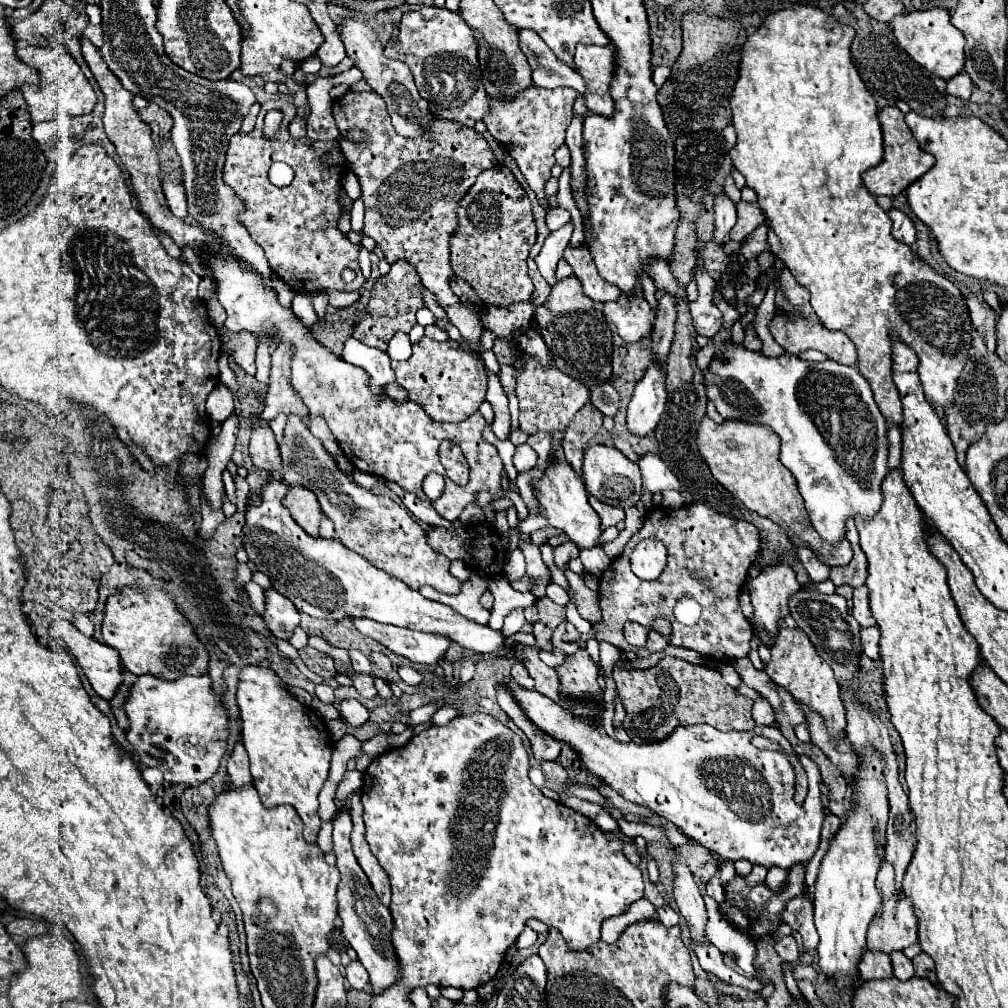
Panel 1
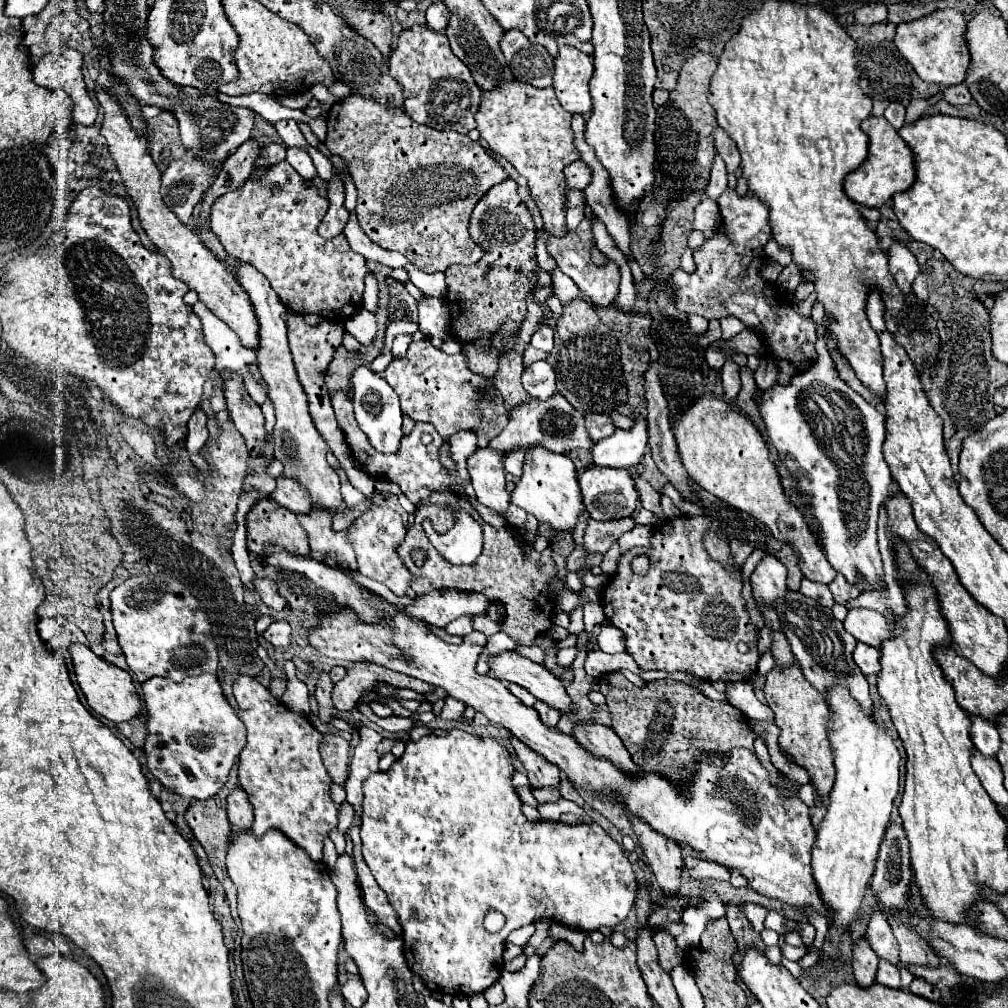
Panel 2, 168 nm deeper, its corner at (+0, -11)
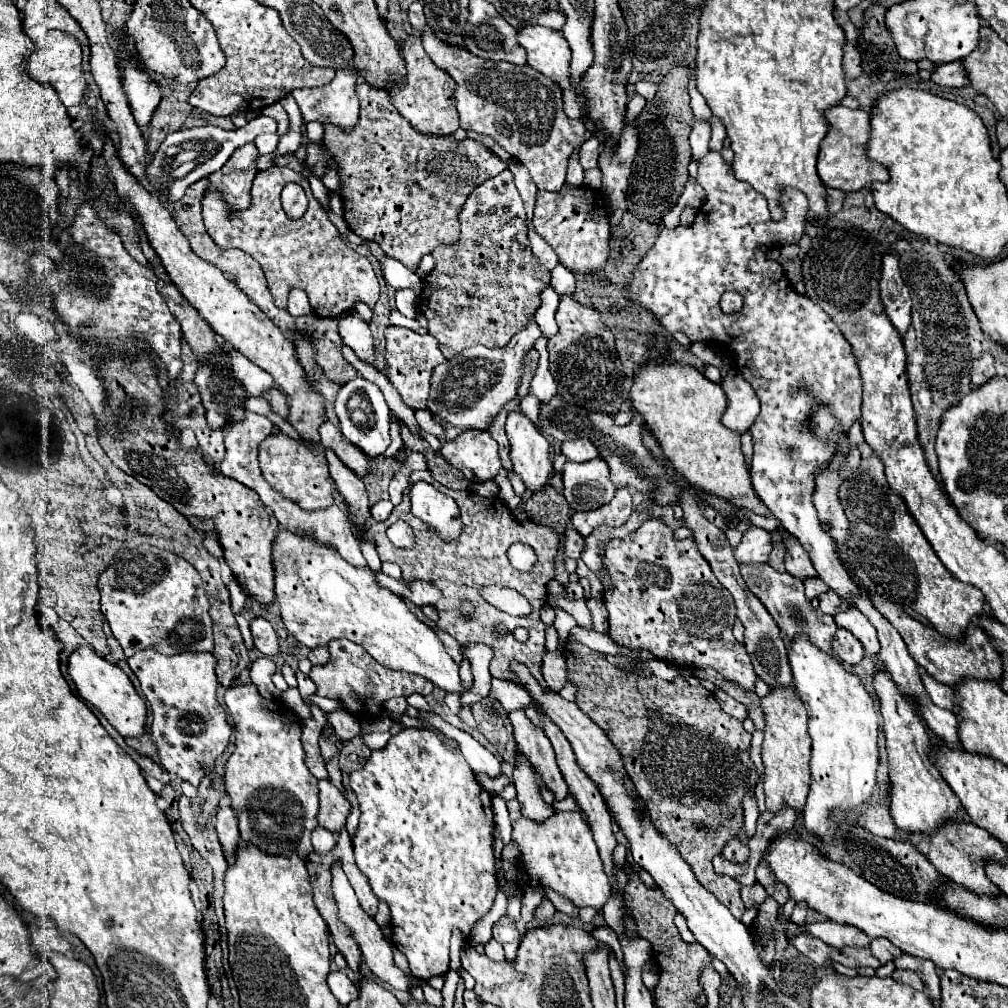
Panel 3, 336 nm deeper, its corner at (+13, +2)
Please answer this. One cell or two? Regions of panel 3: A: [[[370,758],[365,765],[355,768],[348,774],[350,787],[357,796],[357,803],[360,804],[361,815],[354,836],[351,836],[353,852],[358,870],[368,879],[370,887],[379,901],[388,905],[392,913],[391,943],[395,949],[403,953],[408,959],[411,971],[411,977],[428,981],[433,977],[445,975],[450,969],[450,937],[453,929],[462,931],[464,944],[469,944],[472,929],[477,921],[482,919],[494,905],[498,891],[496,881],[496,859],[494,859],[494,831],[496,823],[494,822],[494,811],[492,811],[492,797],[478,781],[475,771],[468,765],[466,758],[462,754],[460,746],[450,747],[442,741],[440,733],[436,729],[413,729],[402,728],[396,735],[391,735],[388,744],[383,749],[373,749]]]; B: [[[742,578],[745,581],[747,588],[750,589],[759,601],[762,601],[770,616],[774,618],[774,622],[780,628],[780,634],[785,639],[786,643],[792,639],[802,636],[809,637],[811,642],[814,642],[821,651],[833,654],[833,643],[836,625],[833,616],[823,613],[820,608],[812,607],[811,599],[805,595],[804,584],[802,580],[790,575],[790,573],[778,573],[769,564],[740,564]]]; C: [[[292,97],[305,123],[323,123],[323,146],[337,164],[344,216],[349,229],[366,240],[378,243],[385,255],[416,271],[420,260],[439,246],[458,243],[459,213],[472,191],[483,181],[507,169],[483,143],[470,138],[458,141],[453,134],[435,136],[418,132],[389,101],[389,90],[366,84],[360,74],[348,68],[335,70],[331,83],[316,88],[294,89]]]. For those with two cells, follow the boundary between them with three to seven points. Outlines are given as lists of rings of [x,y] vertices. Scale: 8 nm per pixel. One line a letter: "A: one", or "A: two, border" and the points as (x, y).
A: one
B: one
C: two, border (360, 78), (354, 85), (358, 99), (355, 123), (345, 129), (328, 121), (323, 124)

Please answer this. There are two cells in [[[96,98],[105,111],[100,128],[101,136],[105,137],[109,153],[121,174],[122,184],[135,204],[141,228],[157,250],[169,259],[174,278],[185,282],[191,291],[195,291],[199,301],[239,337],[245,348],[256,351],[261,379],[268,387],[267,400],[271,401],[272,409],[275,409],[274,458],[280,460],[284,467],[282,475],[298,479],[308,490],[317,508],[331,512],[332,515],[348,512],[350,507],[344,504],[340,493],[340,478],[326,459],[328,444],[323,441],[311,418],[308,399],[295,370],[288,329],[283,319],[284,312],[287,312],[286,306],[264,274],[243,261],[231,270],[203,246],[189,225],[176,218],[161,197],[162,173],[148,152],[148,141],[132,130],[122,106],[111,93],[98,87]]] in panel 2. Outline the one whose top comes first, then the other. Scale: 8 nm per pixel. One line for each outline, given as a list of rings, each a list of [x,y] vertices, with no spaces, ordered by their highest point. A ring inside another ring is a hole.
[[[101,87],[97,88],[96,98],[105,111],[100,128],[101,136],[105,137],[109,153],[121,174],[122,184],[135,204],[141,228],[157,250],[169,259],[174,278],[185,282],[191,291],[195,291],[199,301],[239,337],[245,348],[257,351],[260,342],[259,321],[247,292],[237,281],[233,270],[207,250],[189,225],[180,222],[175,213],[165,205],[160,191],[162,173],[148,152],[148,141],[132,130],[119,102]]]
[[[240,261],[240,264],[234,267],[233,273],[247,292],[259,321],[260,342],[256,351],[256,361],[258,361],[261,379],[268,387],[267,400],[271,401],[272,409],[275,409],[274,458],[280,460],[284,467],[282,475],[290,475],[298,479],[299,483],[308,490],[317,508],[331,512],[332,515],[346,513],[350,507],[344,504],[340,493],[340,478],[335,472],[336,469],[330,466],[326,459],[326,454],[329,452],[328,444],[323,441],[321,433],[318,432],[311,418],[308,399],[295,370],[288,341],[288,329],[283,319],[287,308],[271,288],[267,277],[251,264]]]

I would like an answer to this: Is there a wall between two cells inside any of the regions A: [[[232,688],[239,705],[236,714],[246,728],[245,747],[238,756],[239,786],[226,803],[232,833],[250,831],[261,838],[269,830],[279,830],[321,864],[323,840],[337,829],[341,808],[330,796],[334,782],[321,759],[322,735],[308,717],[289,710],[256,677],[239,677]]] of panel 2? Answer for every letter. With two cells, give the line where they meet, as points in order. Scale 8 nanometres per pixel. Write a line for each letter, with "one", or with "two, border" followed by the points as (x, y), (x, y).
A: two, border (239, 785), (246, 794), (247, 801), (252, 809), (253, 819), (250, 830)

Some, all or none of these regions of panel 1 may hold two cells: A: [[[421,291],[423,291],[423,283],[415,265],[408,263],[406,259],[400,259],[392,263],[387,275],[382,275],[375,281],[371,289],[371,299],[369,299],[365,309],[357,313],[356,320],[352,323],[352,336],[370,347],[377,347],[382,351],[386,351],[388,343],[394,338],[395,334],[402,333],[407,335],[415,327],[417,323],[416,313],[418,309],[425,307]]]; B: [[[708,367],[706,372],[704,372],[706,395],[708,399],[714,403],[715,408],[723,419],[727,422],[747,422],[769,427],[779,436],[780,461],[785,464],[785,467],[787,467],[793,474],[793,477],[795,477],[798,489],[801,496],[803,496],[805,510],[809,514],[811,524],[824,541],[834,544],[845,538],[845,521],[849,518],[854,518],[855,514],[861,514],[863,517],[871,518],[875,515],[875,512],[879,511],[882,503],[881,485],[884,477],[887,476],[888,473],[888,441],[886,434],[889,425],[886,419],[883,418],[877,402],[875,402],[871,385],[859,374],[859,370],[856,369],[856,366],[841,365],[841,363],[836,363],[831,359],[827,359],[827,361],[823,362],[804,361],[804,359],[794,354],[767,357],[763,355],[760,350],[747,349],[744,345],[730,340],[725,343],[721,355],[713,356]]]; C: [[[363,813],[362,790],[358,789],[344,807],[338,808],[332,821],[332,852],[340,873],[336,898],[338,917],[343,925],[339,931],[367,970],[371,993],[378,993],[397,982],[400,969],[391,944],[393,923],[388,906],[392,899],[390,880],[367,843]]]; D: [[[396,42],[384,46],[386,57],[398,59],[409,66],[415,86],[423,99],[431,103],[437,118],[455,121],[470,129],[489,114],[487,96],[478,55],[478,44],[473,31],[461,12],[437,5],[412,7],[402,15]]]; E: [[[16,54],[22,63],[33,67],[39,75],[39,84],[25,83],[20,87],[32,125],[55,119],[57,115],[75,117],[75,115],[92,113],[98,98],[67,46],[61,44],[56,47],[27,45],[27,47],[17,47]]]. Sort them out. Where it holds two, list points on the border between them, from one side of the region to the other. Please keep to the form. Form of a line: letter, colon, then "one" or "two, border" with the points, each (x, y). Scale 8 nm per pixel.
A: one
B: one
C: two, border (346, 803), (352, 820), (349, 839), (353, 854), (374, 893), (387, 906)
D: one
E: one

